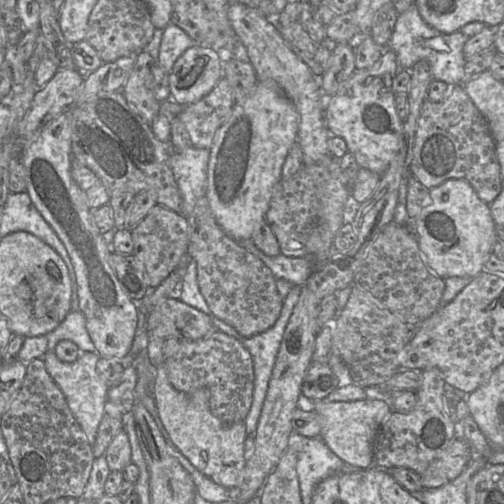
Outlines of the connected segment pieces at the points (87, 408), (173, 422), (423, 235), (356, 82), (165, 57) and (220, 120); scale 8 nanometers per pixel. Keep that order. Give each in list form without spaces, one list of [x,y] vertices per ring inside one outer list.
[[[47,351],[42,359],[47,372],[63,392],[71,412],[85,433],[88,443],[93,446],[99,424],[105,414],[109,389],[109,386],[97,372],[96,367],[100,355],[97,352],[81,352],[77,360],[67,363],[59,360],[54,351]]]
[[[163,364],[157,367],[153,384],[153,397],[159,417],[173,443],[190,463],[215,483],[229,489],[237,486],[246,464],[245,440],[248,436],[245,422],[224,425],[210,410],[210,392],[201,388],[193,393],[176,390],[169,382]]]
[[[449,179],[430,189],[427,204],[416,222],[416,239],[428,267],[439,277],[475,278],[484,270],[496,238],[490,207],[482,201],[471,184],[463,179]]]
[[[384,47],[380,59],[370,68],[355,70],[331,97],[327,97],[324,119],[329,133],[345,140],[348,152],[355,157],[360,168],[382,175],[400,149],[403,121],[395,108],[393,79],[399,71],[397,56]]]
[[[170,23],[163,29],[156,64],[169,73],[176,60],[193,45],[194,41],[184,30]]]
[[[224,76],[206,96],[184,106],[178,117],[189,134],[190,145],[209,149],[216,132],[229,117],[232,107],[232,87]]]

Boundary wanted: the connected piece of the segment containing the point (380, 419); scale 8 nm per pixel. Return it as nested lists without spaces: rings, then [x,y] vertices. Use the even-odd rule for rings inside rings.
[[[362,399],[356,401],[339,401],[339,402],[322,402],[321,400],[313,400],[316,404],[314,408],[314,412],[319,418],[319,423],[321,425],[321,432],[319,437],[326,443],[326,445],[333,451],[341,460],[343,460],[346,464],[356,466],[358,468],[366,469],[374,464],[374,442],[375,438],[379,432],[379,429],[386,418],[394,411],[388,403],[379,399]]]

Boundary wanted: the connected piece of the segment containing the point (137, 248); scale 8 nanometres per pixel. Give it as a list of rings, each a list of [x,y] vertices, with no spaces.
[[[156,203],[145,218],[130,228],[133,255],[142,263],[150,288],[157,287],[179,265],[187,253],[189,226],[185,216]]]

